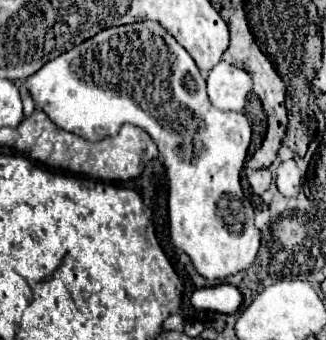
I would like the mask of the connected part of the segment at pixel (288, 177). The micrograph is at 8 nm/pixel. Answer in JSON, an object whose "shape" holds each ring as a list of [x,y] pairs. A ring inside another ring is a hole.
{"shape":[[[282,163],[278,167],[278,191],[284,195],[284,197],[296,197],[300,187],[300,175],[298,175],[298,167],[296,163]]]}

